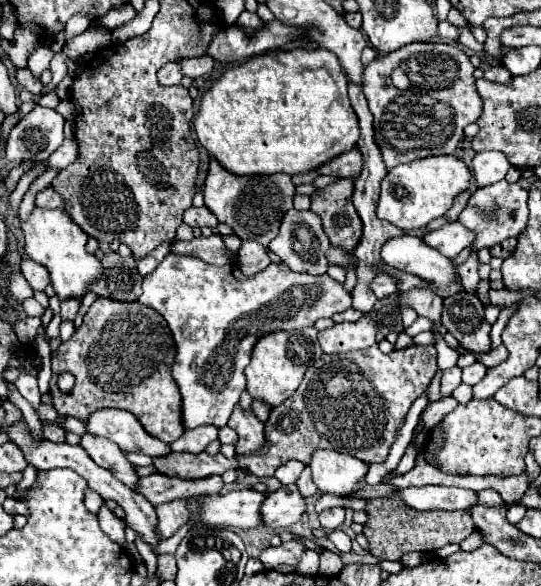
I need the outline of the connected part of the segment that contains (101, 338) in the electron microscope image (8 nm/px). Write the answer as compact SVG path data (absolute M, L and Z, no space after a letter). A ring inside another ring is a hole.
M98 299L88 313L84 315L84 323L80 329L66 341L60 343L56 355L52 357L52 379L50 379L50 395L54 399L54 409L60 415L72 415L82 421L102 407L116 407L130 411L138 417L142 427L164 443L172 443L184 435L182 429L182 399L178 397L178 385L170 373L176 357L176 345L166 321L150 307L142 303L120 303L114 299ZM68 371L74 375L74 387L70 393L62 393L58 389L58 375Z

